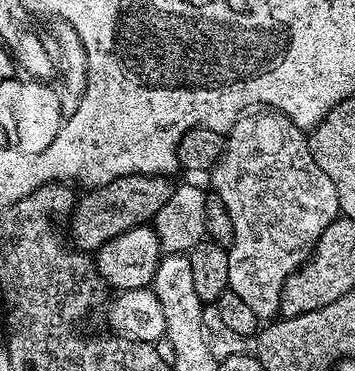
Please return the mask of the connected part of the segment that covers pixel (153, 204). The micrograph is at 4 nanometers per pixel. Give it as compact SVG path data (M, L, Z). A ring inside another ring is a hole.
M124 175L102 187L92 188L80 198L72 216L73 239L78 248L86 253L96 252L111 237L127 233L127 229L146 226L157 216L159 209L167 205L175 183L167 175Z

